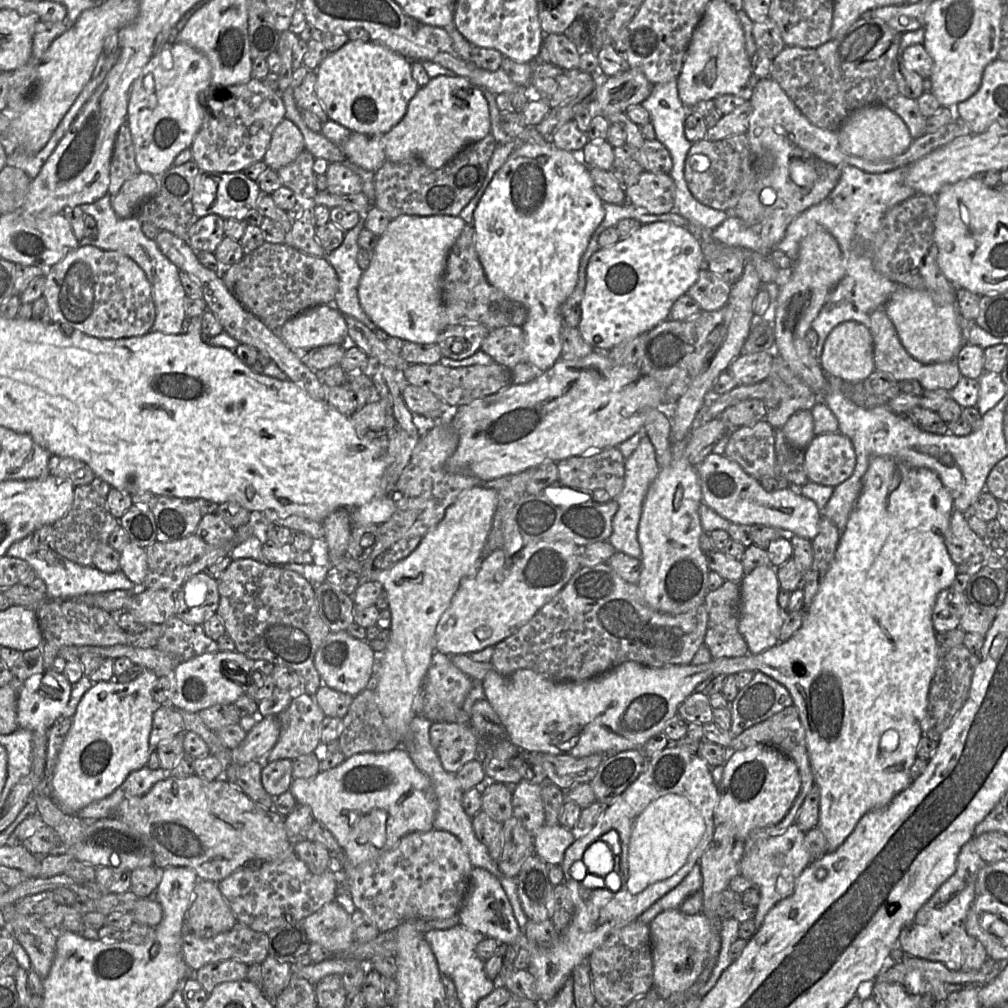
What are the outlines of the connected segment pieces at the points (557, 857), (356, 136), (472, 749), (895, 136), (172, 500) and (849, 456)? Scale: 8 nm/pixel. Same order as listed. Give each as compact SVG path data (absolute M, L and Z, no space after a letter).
M545 824L533 835L535 854L548 865L560 865L566 849L577 836L575 829L570 830L560 824Z
M351 132L339 147L348 161L374 173L386 161L384 134Z
M435 722L430 728L430 742L449 773L455 774L469 761L478 759L476 736L468 724Z
M886 105L862 106L852 111L836 131L839 147L851 156L881 160L904 153L914 140L904 121Z
M157 496L152 512L157 524L157 541L170 542L195 534L203 517L197 499Z
M839 431L816 435L804 449L804 471L810 482L836 487L853 474L855 466L853 444Z

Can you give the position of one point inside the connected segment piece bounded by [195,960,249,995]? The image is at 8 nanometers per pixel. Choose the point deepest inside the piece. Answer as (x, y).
(211, 975)

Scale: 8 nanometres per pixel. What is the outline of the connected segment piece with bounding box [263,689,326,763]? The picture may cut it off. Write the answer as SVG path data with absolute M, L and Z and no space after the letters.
M300 689L291 704L277 715L280 734L276 745L263 760L295 760L312 753L321 742L321 724L326 717L315 696Z

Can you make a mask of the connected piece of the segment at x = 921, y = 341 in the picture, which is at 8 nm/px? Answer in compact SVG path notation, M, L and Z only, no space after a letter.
M899 286L884 306L905 350L924 364L956 360L963 345L956 304L939 305L925 291Z

